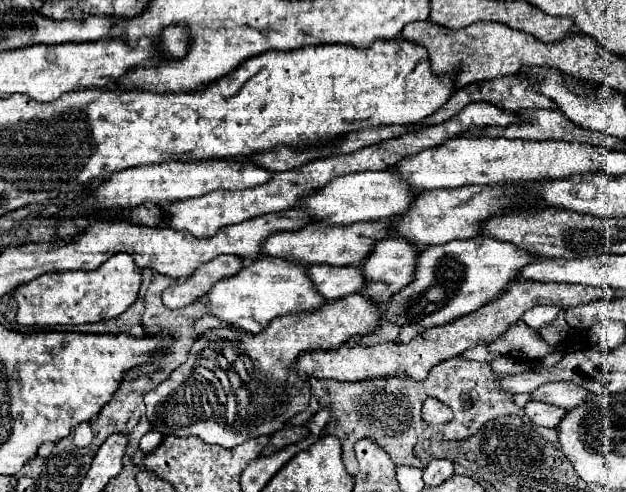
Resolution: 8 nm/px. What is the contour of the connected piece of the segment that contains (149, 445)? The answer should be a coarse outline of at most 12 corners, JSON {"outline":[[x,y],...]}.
{"outline":[[150,431],[142,437],[140,449],[152,453],[160,447],[162,433]]}

